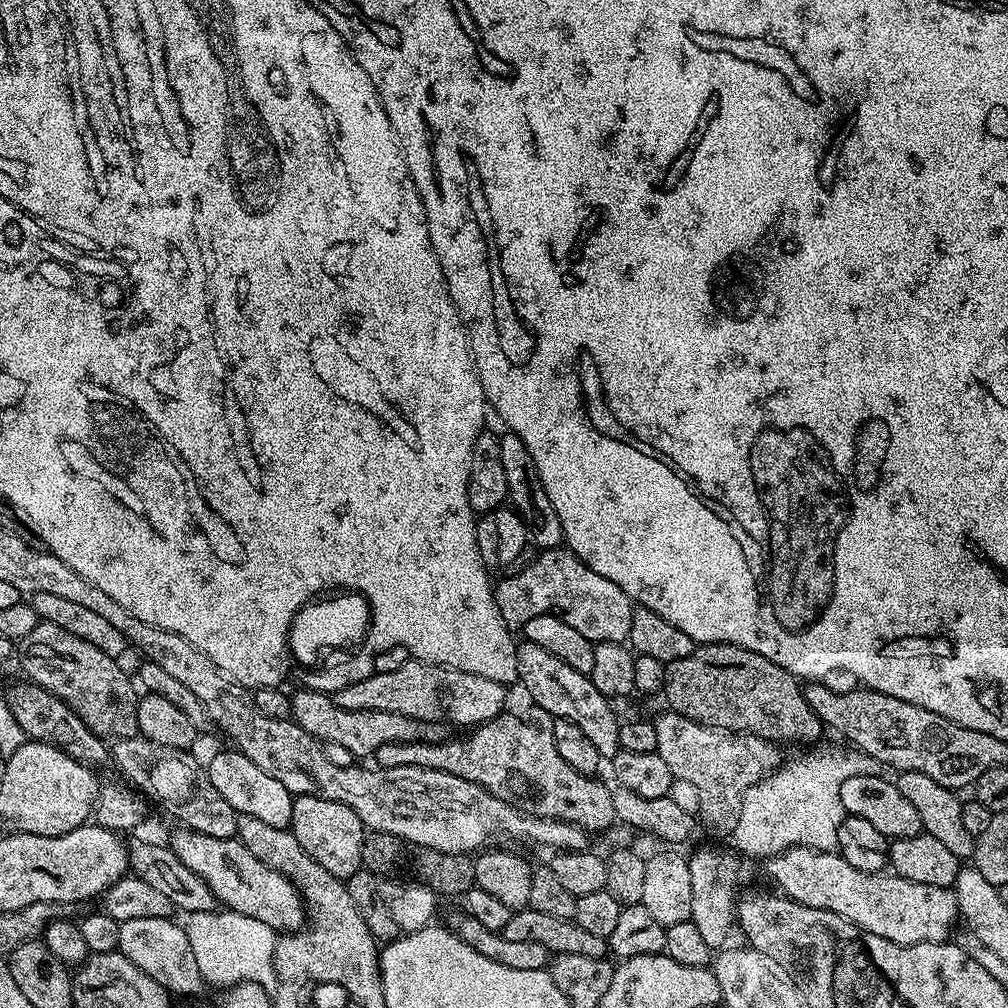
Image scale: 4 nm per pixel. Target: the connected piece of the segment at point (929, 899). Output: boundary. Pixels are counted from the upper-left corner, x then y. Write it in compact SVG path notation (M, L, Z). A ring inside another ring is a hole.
M788 848L784 852L778 853L777 856L767 857L763 861L764 872L777 884L779 891L787 896L789 900L797 900L800 904L806 905L807 908L821 908L822 910L830 910L834 914L838 914L842 918L849 920L854 926L858 926L862 930L866 930L870 934L878 934L878 938L886 938L890 942L898 942L899 944L943 944L949 939L948 936L952 932L952 927L958 924L960 915L960 906L956 901L956 893L952 888L943 888L942 886L926 886L918 882L910 882L906 878L895 874L877 874L874 872L863 872L862 870L854 870L854 866L850 866L850 862L846 862L846 858L840 856L839 851L817 852L815 848Z

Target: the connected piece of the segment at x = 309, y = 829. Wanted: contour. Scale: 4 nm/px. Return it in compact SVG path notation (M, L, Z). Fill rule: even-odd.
M321 796L295 797L290 831L298 842L302 842L302 850L306 850L306 854L310 854L310 858L314 858L322 870L330 870L330 874L347 878L362 867L366 829L350 806L330 802Z

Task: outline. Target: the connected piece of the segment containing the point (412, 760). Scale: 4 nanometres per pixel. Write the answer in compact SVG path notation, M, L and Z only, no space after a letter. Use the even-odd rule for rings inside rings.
M528 706L521 716L511 710L505 710L493 720L487 720L485 724L473 727L469 732L472 732L469 736L456 736L453 740L445 738L434 741L386 742L386 746L378 746L378 750L374 753L374 760L381 768L422 766L426 770L442 770L446 774L466 778L482 786L499 800L512 804L525 816L565 820L571 824L577 824L589 834L595 834L617 823L612 801L613 789L599 784L599 779L583 776L578 774L578 770L566 766L562 754L558 754L558 746L554 746L554 717L546 710Z

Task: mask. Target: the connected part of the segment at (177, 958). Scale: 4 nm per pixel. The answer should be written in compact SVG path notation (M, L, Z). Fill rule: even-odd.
M130 918L130 922L120 922L118 951L126 958L130 958L130 962L134 962L138 970L150 974L150 978L154 978L154 982L158 982L170 994L175 994L177 997L196 996L200 991L205 991L206 985L198 970L198 962L194 962L194 950L190 950L188 933L181 925L179 928L174 921L172 918Z

